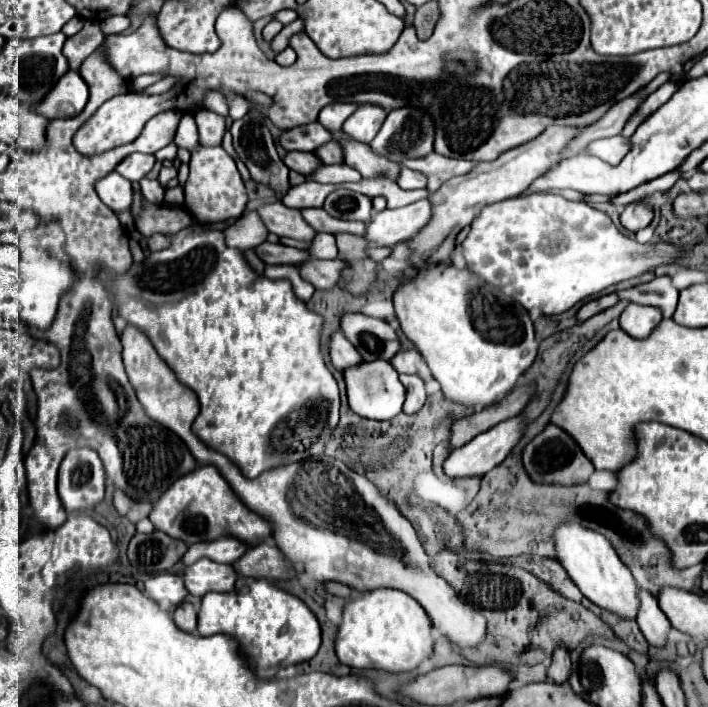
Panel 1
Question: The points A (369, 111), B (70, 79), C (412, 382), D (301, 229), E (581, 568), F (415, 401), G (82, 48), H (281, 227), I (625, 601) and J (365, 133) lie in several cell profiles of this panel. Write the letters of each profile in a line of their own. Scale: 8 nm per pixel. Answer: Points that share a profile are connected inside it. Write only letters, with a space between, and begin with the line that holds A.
A J
B
C F
D H
E I
G

